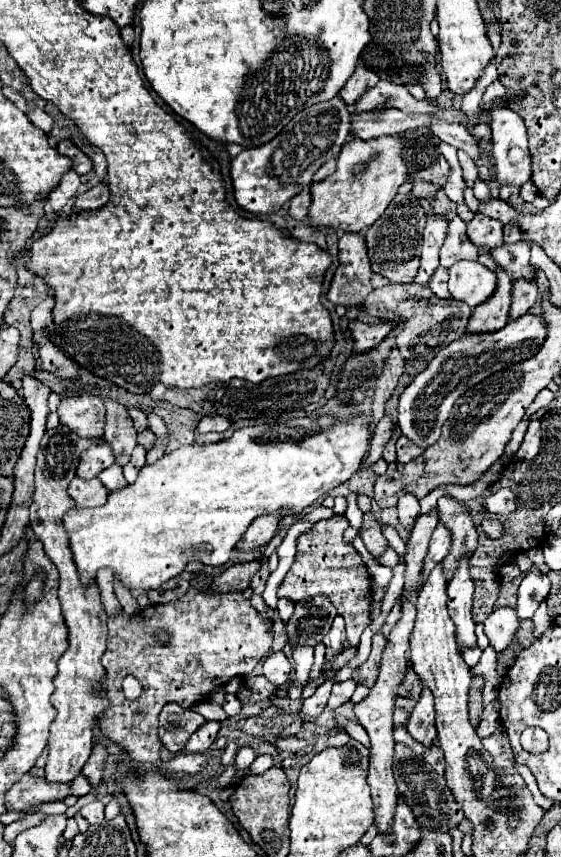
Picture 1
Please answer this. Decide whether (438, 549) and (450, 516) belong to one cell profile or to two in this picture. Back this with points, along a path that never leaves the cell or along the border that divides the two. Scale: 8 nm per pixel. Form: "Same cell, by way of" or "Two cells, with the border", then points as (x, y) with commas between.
Two cells, with the border (440, 523), (443, 523), (444, 527), (447, 527), (448, 531), (452, 534), (451, 551), (443, 558), (442, 563)

